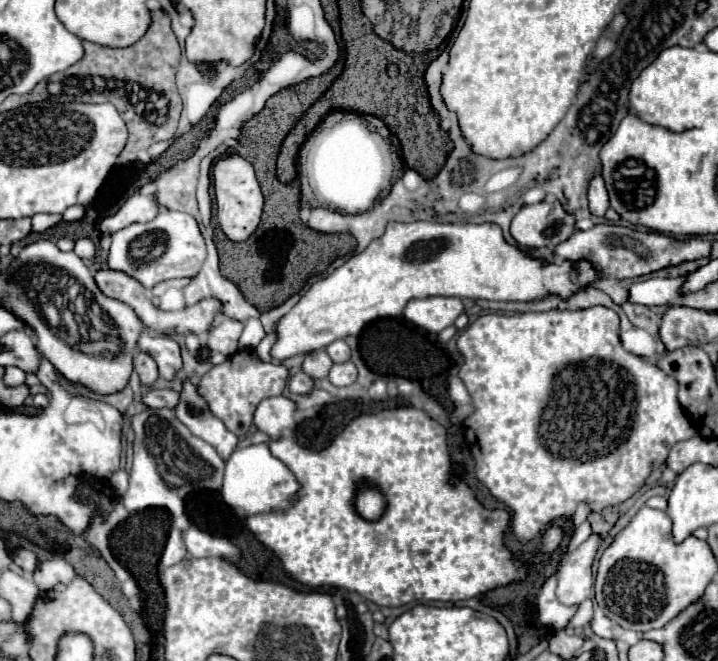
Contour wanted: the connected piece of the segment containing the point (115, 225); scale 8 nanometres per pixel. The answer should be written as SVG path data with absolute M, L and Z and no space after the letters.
M134 194L120 206L120 210L114 216L102 220L100 230L102 234L114 234L134 222L150 222L156 214L158 214L158 202L154 196Z

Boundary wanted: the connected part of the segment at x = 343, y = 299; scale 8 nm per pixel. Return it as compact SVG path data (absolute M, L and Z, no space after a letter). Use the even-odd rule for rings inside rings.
M390 222L386 226L384 236L370 242L370 246L352 256L348 262L344 262L340 268L336 268L326 278L320 278L310 286L310 290L300 298L300 302L284 314L276 324L276 342L270 350L272 360L288 360L298 354L314 352L326 348L330 342L346 336L358 334L368 322L376 318L388 318L388 316L400 316L406 308L406 302L412 298L428 298L428 296L456 296L456 298L470 298L470 300L538 300L546 294L558 294L560 298L568 298L578 288L586 288L592 280L600 278L600 272L594 270L588 262L554 262L546 264L542 260L530 258L524 250L510 246L498 224L434 224L434 222ZM440 240L442 250L440 254L434 254L432 258L418 262L416 258L408 258L414 244L418 242L432 242ZM570 276L578 276L578 284L570 280Z

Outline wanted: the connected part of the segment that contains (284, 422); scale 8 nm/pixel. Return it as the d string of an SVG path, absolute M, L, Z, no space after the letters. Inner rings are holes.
M274 396L274 398L266 398L258 404L256 412L254 412L254 426L262 432L266 432L270 438L278 438L282 434L282 430L290 428L294 430L296 422L294 422L294 412L296 406L292 400L284 398L284 396Z

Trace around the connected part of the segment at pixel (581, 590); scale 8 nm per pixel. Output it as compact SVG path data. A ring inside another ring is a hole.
M590 536L578 550L568 554L558 570L556 596L564 606L578 606L592 596L592 562L600 548L600 538Z

